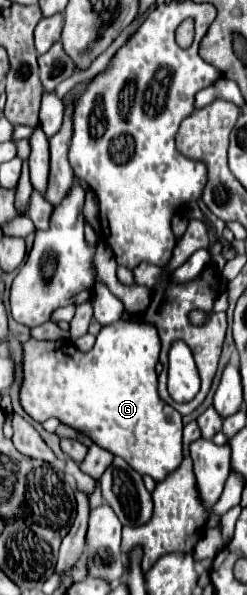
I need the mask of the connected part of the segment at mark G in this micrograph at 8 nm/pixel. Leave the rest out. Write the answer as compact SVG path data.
M120 319L102 327L94 347L82 353L72 341L36 341L30 339L24 345L24 383L20 401L26 413L44 423L48 417L58 417L88 437L94 443L108 449L114 455L124 457L138 473L150 475L154 481L164 481L184 459L182 453L182 415L158 397L156 363L160 357L158 329L138 319Z

